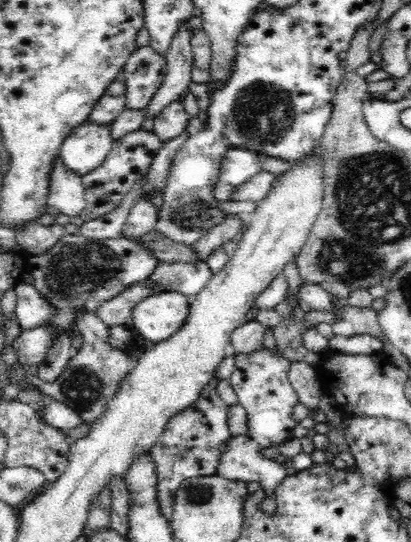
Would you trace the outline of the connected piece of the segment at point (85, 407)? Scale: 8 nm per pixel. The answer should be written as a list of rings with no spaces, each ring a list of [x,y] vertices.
[[[82,310],[76,314],[75,323],[76,333],[83,337],[83,344],[80,349],[73,351],[73,356],[64,372],[53,383],[46,383],[37,376],[28,374],[27,385],[38,386],[40,392],[44,393],[50,402],[58,401],[68,405],[79,413],[82,421],[87,421],[94,425],[95,419],[98,419],[104,411],[106,405],[118,392],[123,379],[137,364],[136,361],[128,358],[125,350],[118,350],[110,346],[108,342],[108,333],[110,326],[98,318],[96,312]]]

